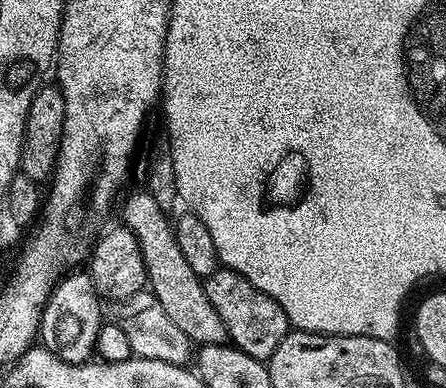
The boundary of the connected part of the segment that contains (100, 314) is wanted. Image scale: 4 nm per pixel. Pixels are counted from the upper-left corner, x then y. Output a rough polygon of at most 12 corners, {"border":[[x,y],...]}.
{"border":[[90,274],[64,275],[39,322],[61,361],[96,354],[105,307]]}

